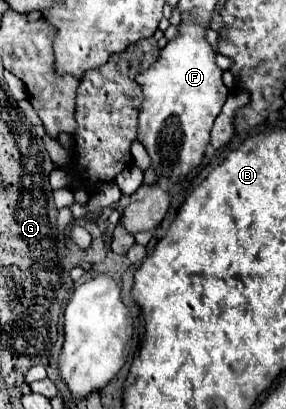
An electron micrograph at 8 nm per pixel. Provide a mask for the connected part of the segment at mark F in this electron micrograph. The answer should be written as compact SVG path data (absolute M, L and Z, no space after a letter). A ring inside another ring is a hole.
M180 25L182 35L168 41L166 49L162 49L158 61L140 73L136 77L138 85L144 93L144 103L138 115L138 141L146 147L150 155L150 165L156 171L160 179L178 179L188 175L192 169L196 169L204 157L204 151L210 141L210 129L218 113L222 111L222 105L228 97L228 89L222 83L222 69L216 67L214 55L216 49L204 41L206 27L202 25Z

